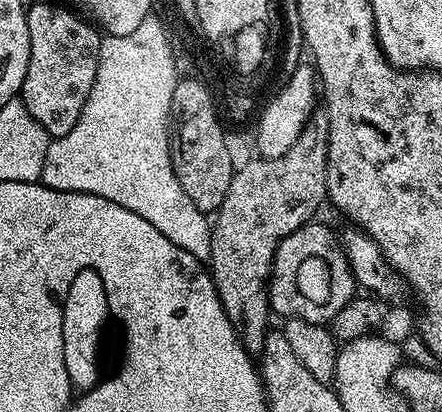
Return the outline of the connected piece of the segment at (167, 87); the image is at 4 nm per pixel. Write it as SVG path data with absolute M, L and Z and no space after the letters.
M148 23L142 26L134 26L131 34L124 36L107 36L99 45L99 65L97 66L97 78L93 82L93 90L81 110L81 118L77 118L77 126L69 130L69 134L54 137L47 151L45 166L43 167L42 183L53 190L62 192L84 192L93 194L97 198L109 198L109 202L117 202L117 206L125 206L125 210L133 210L133 214L138 214L140 218L145 218L149 226L157 226L173 246L181 246L181 250L189 250L201 262L207 262L211 259L210 238L212 221L208 213L201 211L181 190L181 182L177 182L177 174L171 165L171 137L169 135L169 125L171 123L171 99L175 89L177 79L177 63L173 56L169 54L168 45L164 43L163 32L160 32L159 24Z

